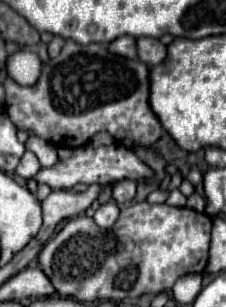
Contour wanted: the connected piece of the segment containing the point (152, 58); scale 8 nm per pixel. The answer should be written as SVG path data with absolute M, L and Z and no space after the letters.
M139 38L137 50L139 50L139 60L143 60L147 66L157 66L167 56L167 46L161 44L157 38Z

